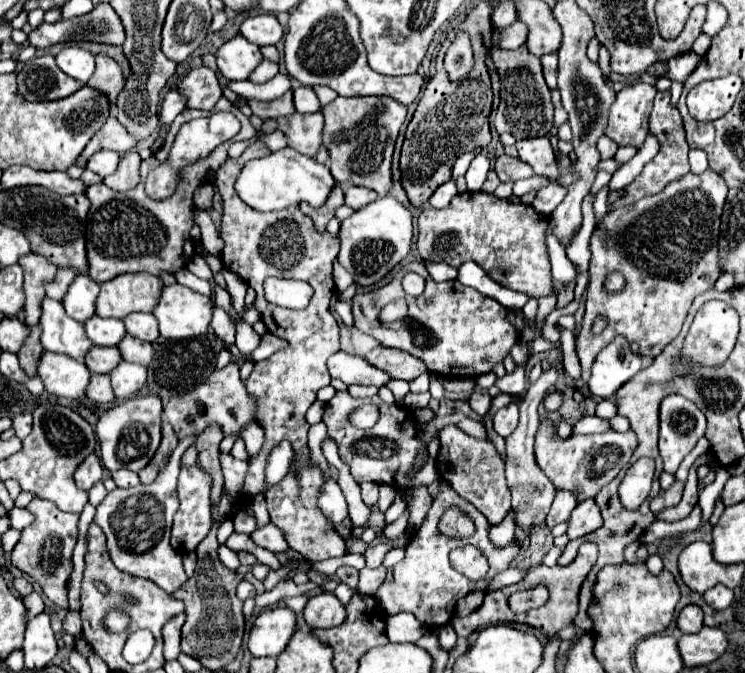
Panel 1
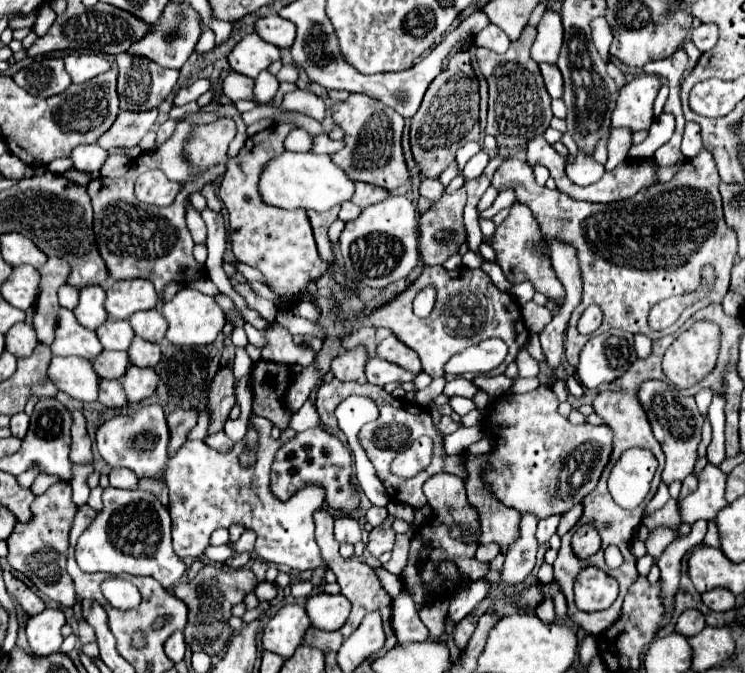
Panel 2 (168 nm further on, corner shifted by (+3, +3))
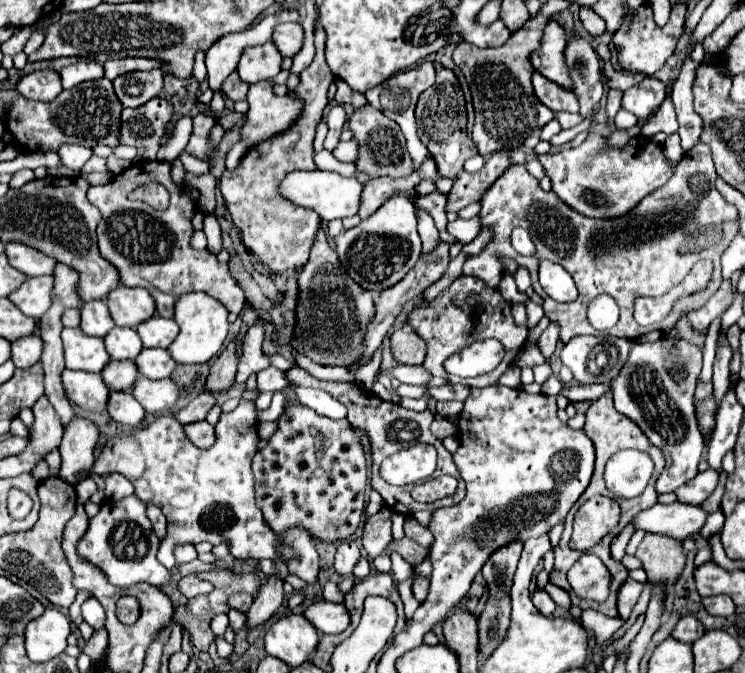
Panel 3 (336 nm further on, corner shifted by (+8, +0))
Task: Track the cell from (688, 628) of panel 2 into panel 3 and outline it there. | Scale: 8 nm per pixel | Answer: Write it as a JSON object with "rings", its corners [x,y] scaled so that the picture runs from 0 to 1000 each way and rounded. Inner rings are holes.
{"rings":[[[915,915],[902,936],[902,948],[907,948],[910,954],[918,954],[918,957],[934,954],[942,942],[945,942],[945,930],[932,915]]]}

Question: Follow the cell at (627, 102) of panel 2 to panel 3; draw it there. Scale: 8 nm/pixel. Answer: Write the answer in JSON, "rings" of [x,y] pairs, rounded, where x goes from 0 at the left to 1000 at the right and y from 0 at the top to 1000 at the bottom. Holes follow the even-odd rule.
{"rings":[[[867,113],[859,125],[838,137],[835,160],[848,166],[862,181],[891,152],[891,146],[894,146],[894,128],[883,116]]]}

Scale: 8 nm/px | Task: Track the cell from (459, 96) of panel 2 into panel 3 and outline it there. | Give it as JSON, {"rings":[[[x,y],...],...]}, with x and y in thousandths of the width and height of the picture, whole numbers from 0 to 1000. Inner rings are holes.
{"rings":[[[593,101],[585,107],[585,122],[564,140],[558,155],[558,181],[561,181],[561,202],[564,211],[572,214],[577,232],[588,247],[588,262],[593,264],[612,264],[620,256],[620,247],[628,235],[639,232],[639,214],[626,196],[626,158],[623,158],[623,137],[609,104]]]}

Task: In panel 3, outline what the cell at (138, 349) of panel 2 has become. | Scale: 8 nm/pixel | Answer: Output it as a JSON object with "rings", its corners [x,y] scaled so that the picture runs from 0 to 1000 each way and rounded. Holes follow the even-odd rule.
{"rings":[[[193,517],[188,529],[183,529],[183,547],[196,562],[226,562],[234,550],[231,529],[217,517]]]}

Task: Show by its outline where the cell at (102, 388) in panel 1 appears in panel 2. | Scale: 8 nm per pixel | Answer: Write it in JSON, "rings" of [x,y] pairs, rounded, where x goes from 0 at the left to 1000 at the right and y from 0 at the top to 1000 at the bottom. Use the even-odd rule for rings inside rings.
{"rings":[[[136,563],[136,578],[133,578],[133,596],[144,605],[168,605],[173,599],[168,578],[160,566],[141,566]]]}

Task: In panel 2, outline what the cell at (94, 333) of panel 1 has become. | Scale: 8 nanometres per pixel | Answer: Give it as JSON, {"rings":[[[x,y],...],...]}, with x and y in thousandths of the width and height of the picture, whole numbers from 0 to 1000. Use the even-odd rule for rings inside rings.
{"rings":[[[146,474],[146,477],[141,477],[141,483],[136,483],[136,489],[130,489],[130,501],[141,519],[170,522],[181,501],[181,492],[173,483],[173,477]]]}

